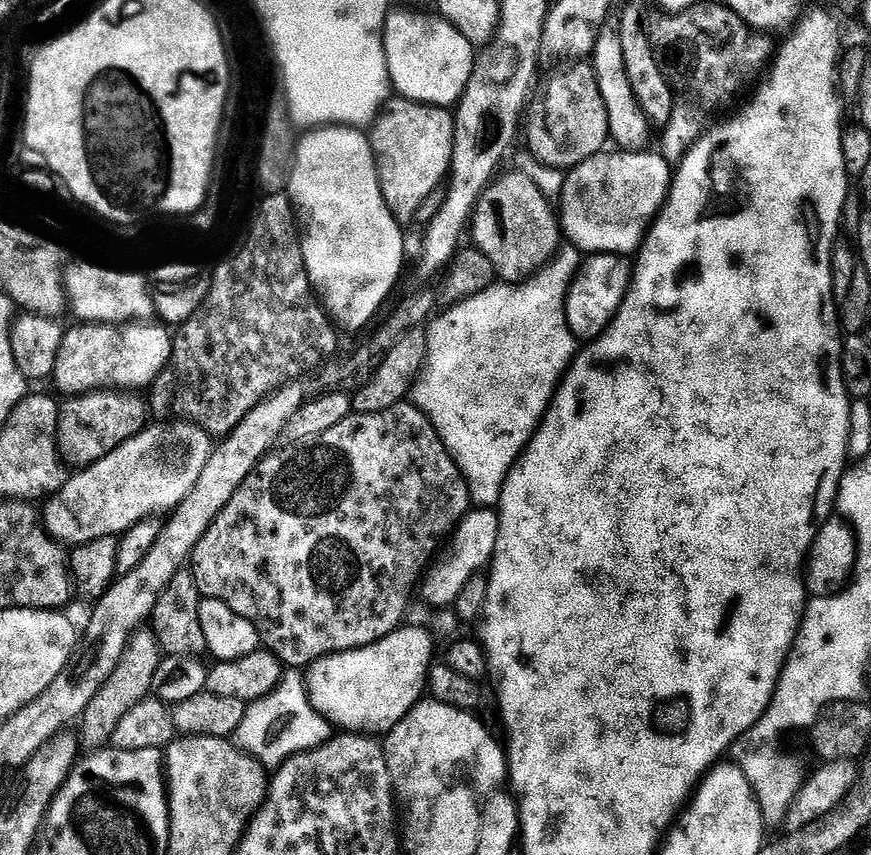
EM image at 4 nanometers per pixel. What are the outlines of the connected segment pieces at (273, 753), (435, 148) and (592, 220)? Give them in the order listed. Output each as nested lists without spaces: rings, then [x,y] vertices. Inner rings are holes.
[[[287,673],[280,686],[266,700],[268,706],[264,714],[272,719],[272,722],[260,758],[270,768],[271,766],[281,767],[301,753],[327,743],[332,736],[331,724],[315,706],[315,703],[310,702],[305,684],[295,676],[297,676],[295,673]]]
[[[401,99],[399,103],[393,103],[379,117],[375,125],[374,151],[388,207],[397,220],[407,222],[423,210],[424,203],[440,187],[445,187],[453,170],[458,125],[447,108],[433,108],[431,104],[418,104],[415,100],[406,99]]]
[[[624,150],[619,153],[621,156],[612,156],[588,181],[584,184],[584,198],[582,194],[582,206],[584,202],[584,244],[588,248],[593,248],[593,253],[596,254],[607,254],[609,256],[617,256],[619,258],[626,257],[627,252],[636,252],[639,253],[643,249],[649,235],[650,229],[654,221],[659,217],[662,209],[665,207],[666,201],[670,196],[670,189],[674,184],[674,168],[673,165],[660,154],[655,152],[652,153],[652,150]]]

